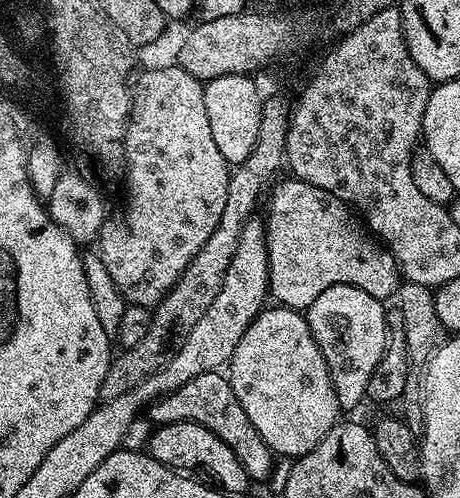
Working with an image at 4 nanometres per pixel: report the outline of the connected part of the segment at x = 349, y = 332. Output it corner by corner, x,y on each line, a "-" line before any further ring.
329,286
305,309
307,325
321,350
337,394
340,409
355,408
367,400
369,378
377,370
389,339
389,323
384,301
357,290
357,286

